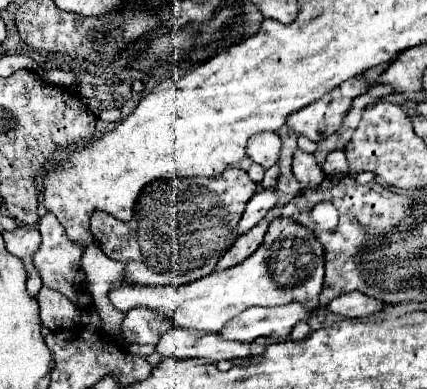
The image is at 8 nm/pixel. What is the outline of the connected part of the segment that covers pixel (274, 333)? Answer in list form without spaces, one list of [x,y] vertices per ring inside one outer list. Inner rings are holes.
[[[290,302],[286,306],[274,306],[274,308],[250,308],[244,310],[240,316],[230,320],[220,334],[226,340],[240,340],[240,342],[252,342],[258,336],[266,336],[272,340],[286,340],[292,332],[292,328],[298,322],[308,322],[312,318],[314,310],[304,308],[300,302]]]

